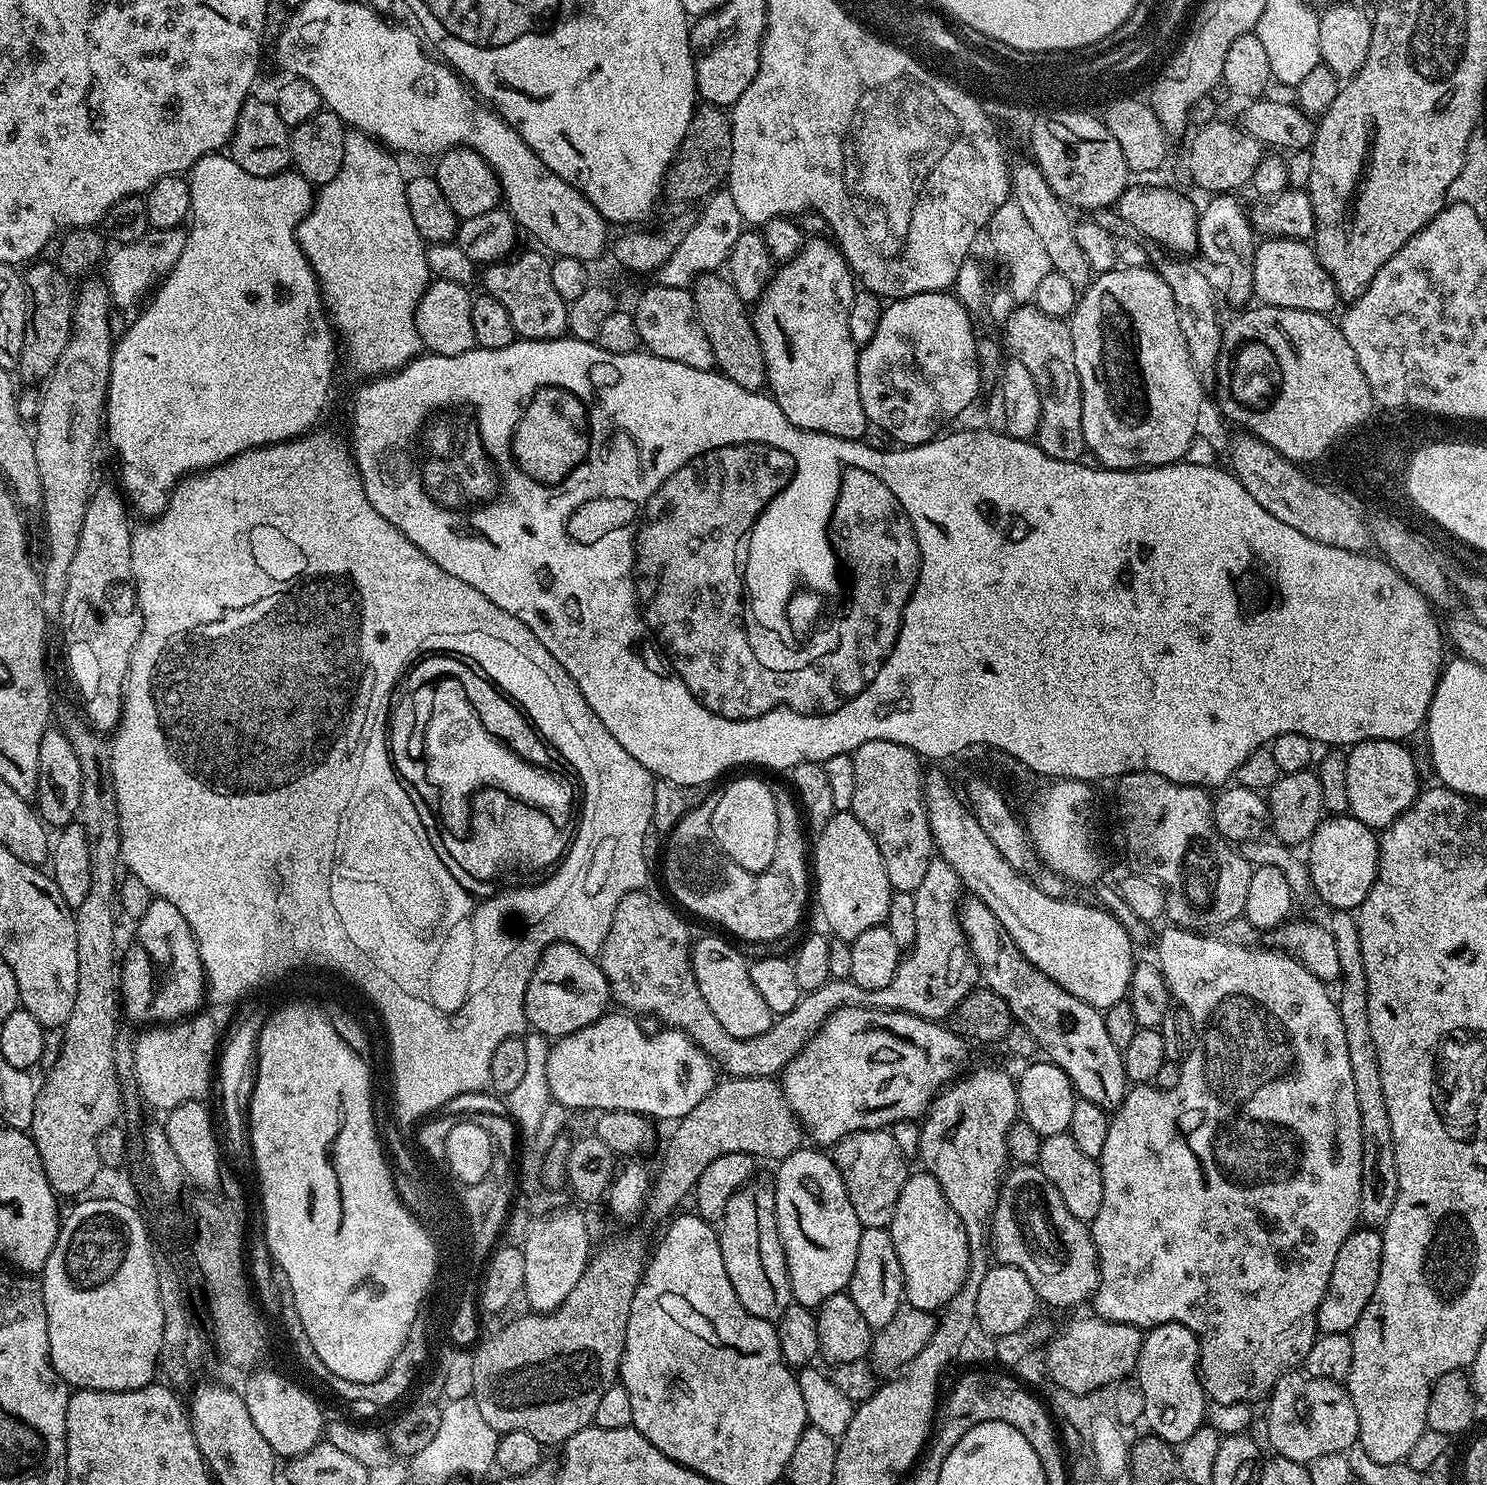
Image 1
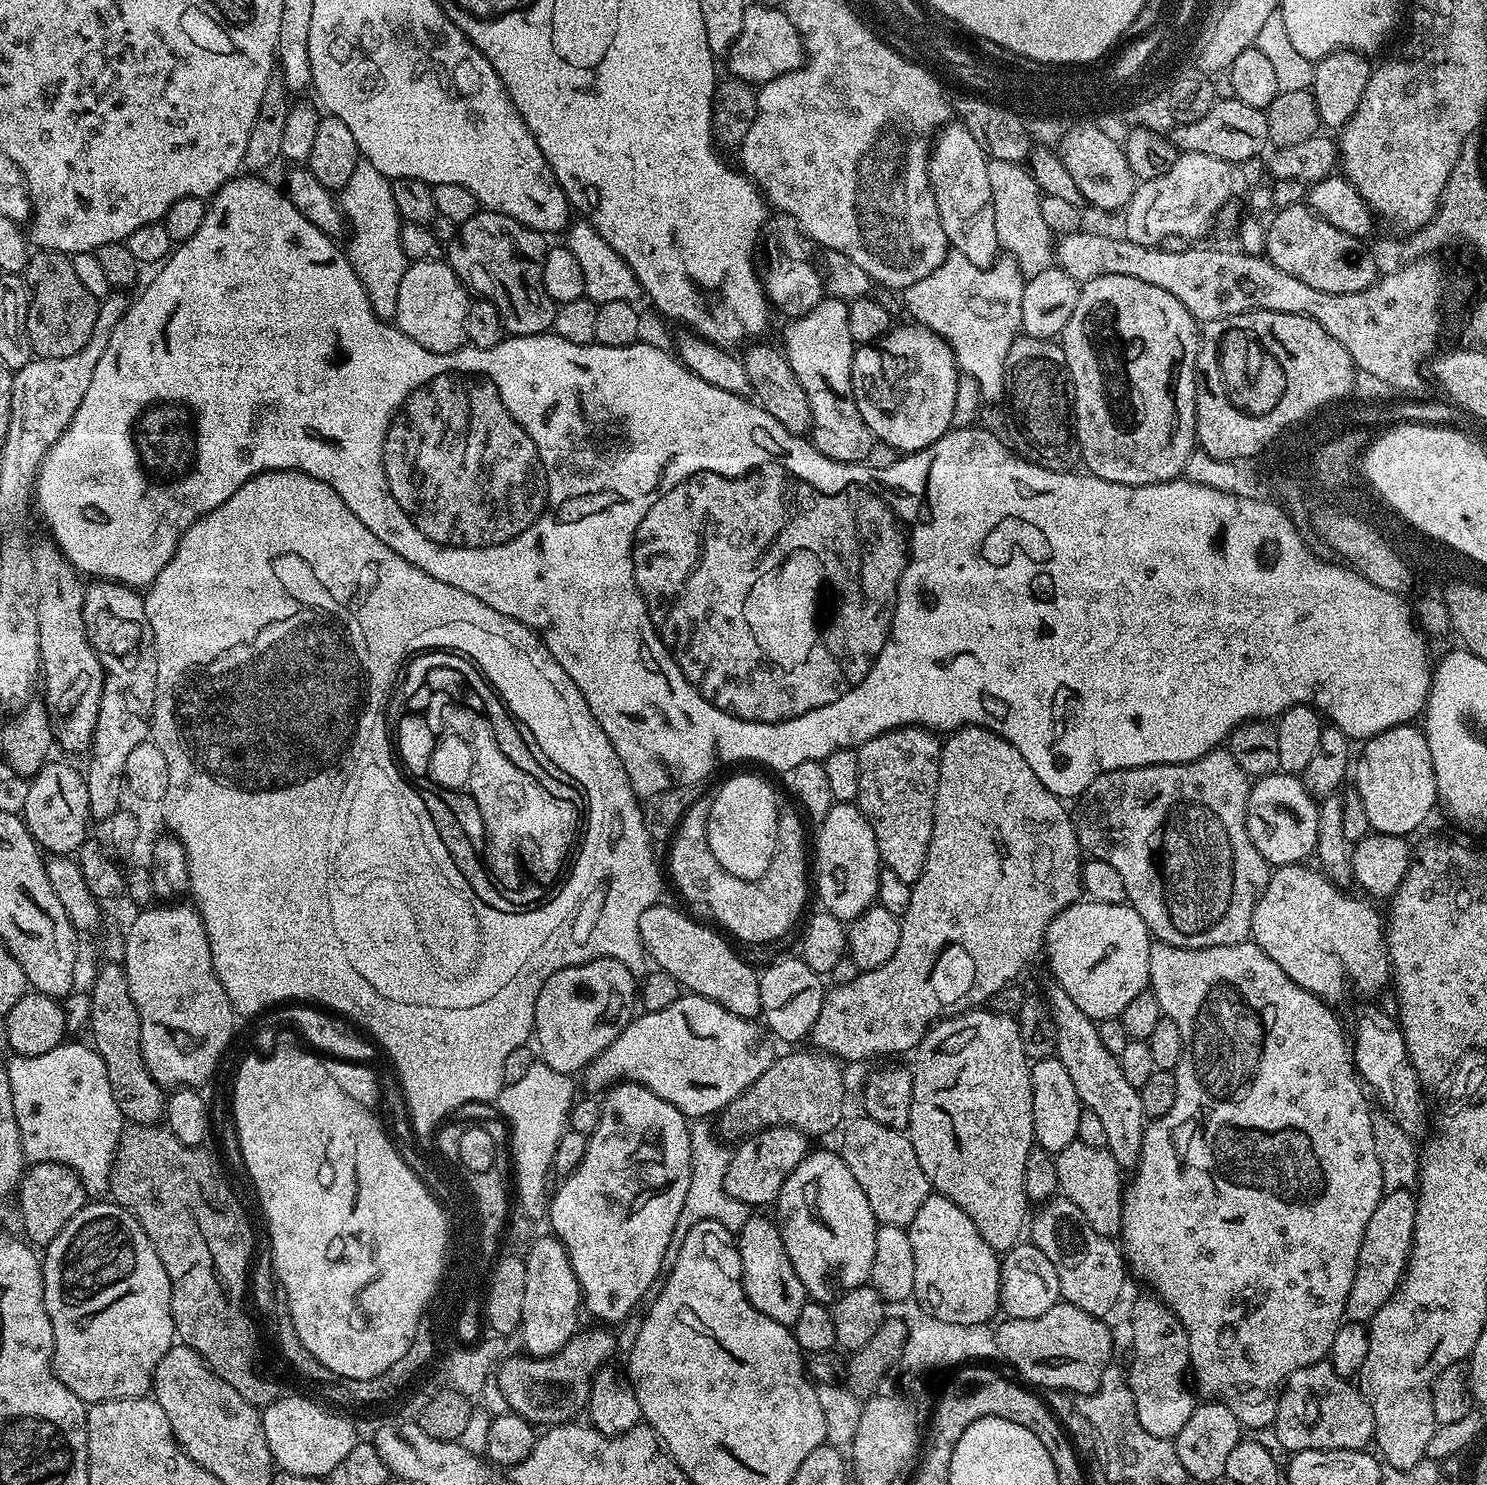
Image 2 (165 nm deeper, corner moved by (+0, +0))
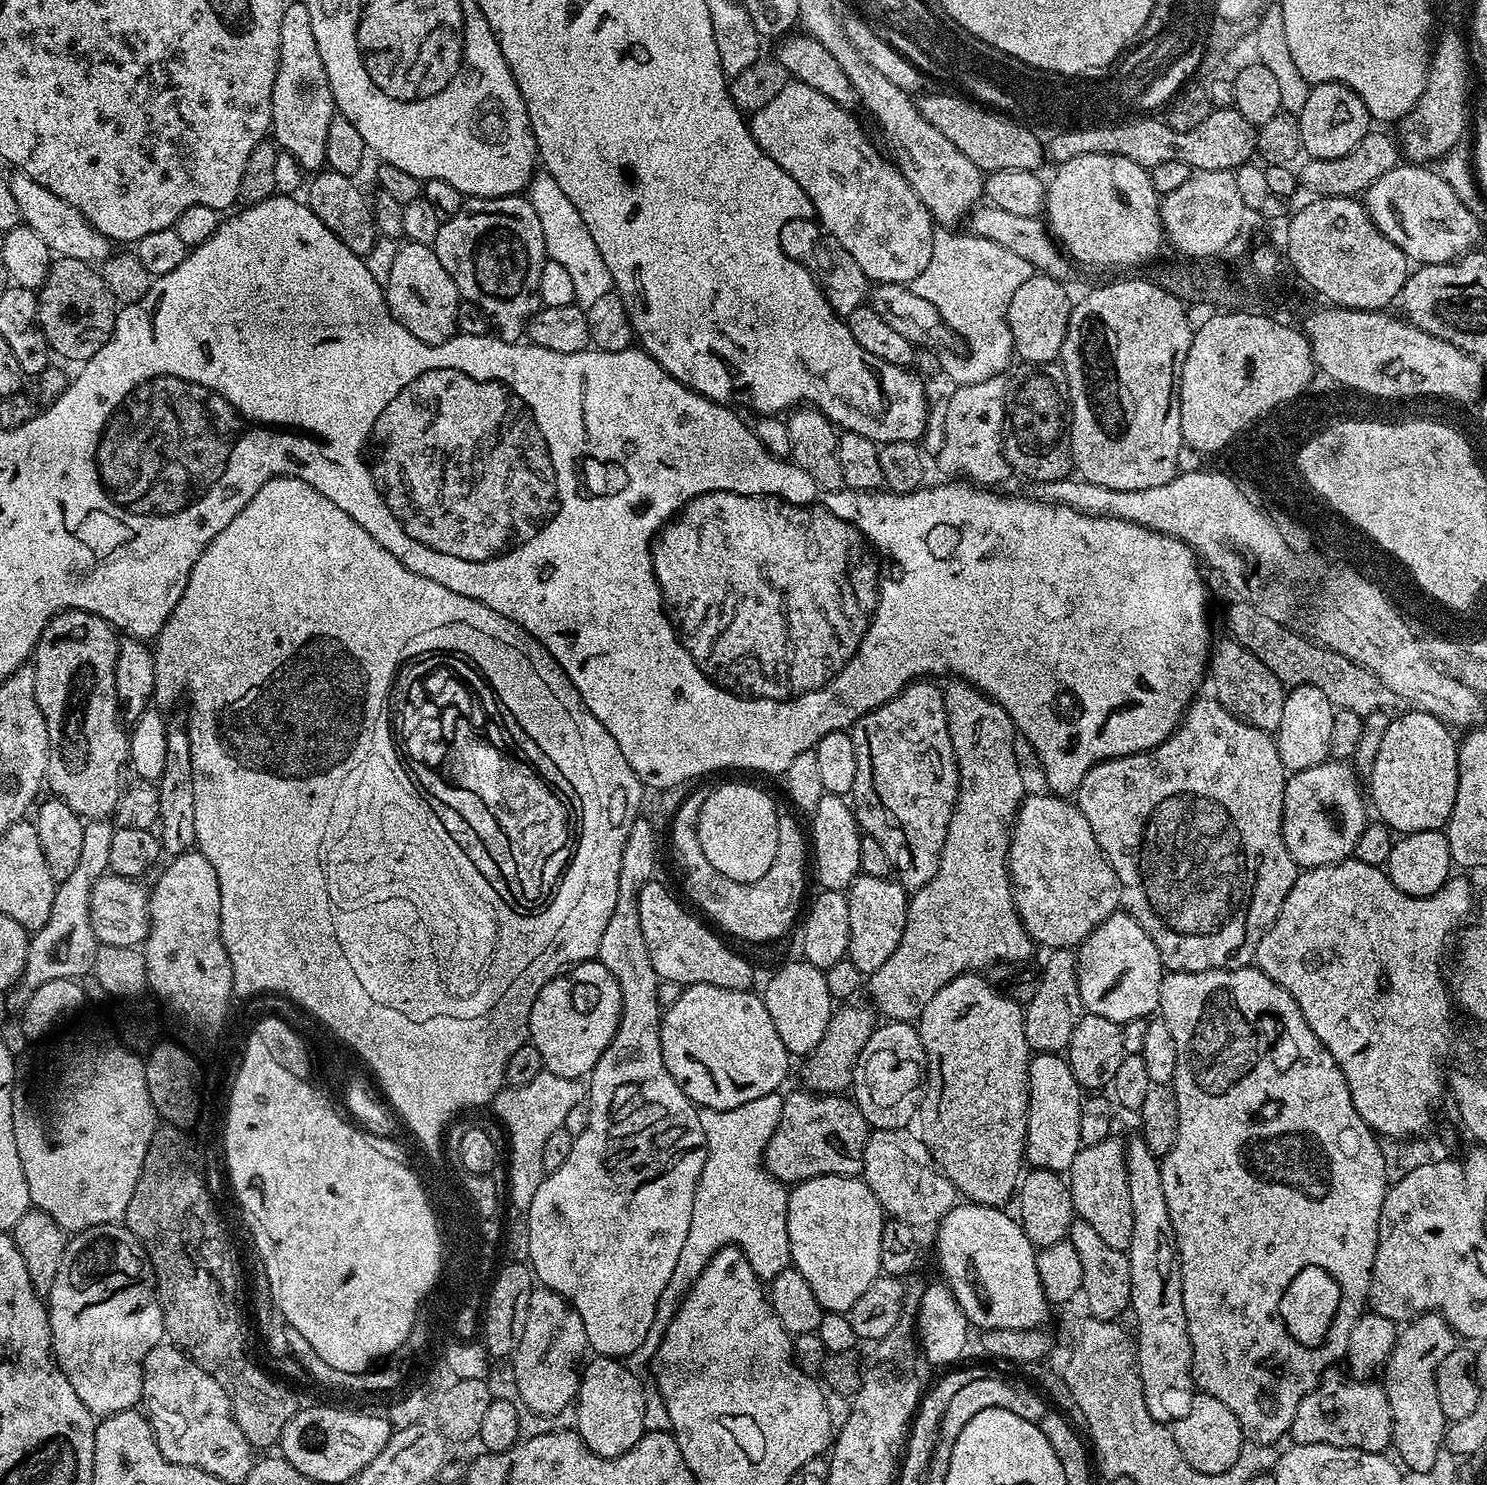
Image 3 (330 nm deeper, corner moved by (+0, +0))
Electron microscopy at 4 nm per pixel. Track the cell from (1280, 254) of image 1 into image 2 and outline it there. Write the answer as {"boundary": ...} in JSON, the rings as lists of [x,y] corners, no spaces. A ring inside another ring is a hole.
{"boundary":[[[1307,203],[1281,208],[1272,218],[1266,224],[1266,259],[1278,270],[1286,270],[1286,274],[1298,278],[1298,282],[1306,282],[1314,290],[1326,290],[1326,294],[1354,294],[1366,290],[1378,279],[1371,255],[1360,249],[1361,241],[1338,230],[1338,226],[1330,226]]]}

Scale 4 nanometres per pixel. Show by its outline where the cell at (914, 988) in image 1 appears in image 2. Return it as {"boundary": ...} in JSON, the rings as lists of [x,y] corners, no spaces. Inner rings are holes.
{"boundary":[[[967,724],[965,728],[958,728],[955,732],[951,733],[943,741],[940,750],[940,773],[938,774],[938,790],[936,791],[936,797],[934,798],[934,826],[932,827],[932,833],[930,834],[930,846],[928,847],[928,853],[926,854],[926,862],[922,866],[922,875],[916,879],[916,883],[912,885],[912,893],[910,894],[910,906],[906,910],[906,914],[900,921],[900,937],[898,938],[898,950],[894,950],[894,958],[890,958],[890,962],[886,962],[882,966],[878,966],[874,970],[869,972],[861,971],[858,978],[854,978],[854,982],[849,984],[835,985],[825,995],[822,1002],[822,1010],[818,1010],[818,1022],[814,1022],[812,1027],[812,1035],[810,1037],[811,1043],[816,1044],[815,1047],[819,1051],[826,1052],[830,1056],[835,1056],[841,1061],[847,1062],[847,1060],[868,1060],[871,1056],[876,1056],[879,1052],[908,1052],[911,1053],[915,1048],[920,1045],[920,1040],[927,1034],[929,1028],[936,1023],[941,1017],[947,1018],[949,1016],[957,1016],[960,1012],[967,1012],[973,1006],[980,1006],[987,1002],[993,994],[998,990],[1002,990],[1002,986],[1013,983],[1017,979],[1016,975],[1031,962],[1037,955],[1041,955],[1044,947],[1044,933],[1048,931],[1048,924],[1053,918],[1059,916],[1063,908],[1068,908],[1072,904],[1077,903],[1082,896],[1082,849],[1076,840],[1076,825],[1073,817],[1064,809],[1065,801],[1061,797],[1050,794],[1050,790],[1046,790],[1046,786],[1042,786],[1042,782],[1038,782],[1038,774],[1034,774],[1034,770],[1030,770],[1030,765],[1026,762],[1026,758],[1022,758],[1022,754],[1018,754],[1018,750],[1010,742],[1006,742],[1006,738],[1002,738],[998,734],[994,734],[988,728],[979,728],[977,724]]]}

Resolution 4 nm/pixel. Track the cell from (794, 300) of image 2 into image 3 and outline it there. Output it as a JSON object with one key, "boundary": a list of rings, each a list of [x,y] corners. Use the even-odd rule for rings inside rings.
{"boundary":[[[794,218],[790,222],[786,222],[786,226],[782,226],[780,231],[780,245],[784,253],[794,262],[798,262],[802,267],[809,268],[813,276],[816,277],[821,288],[824,289],[824,297],[828,299],[837,316],[847,318],[854,310],[865,307],[866,301],[870,296],[870,281],[868,275],[862,270],[862,266],[858,266],[858,262],[854,262],[849,256],[834,253],[828,249],[829,241],[826,239],[825,233],[822,231],[819,223],[815,219]]]}

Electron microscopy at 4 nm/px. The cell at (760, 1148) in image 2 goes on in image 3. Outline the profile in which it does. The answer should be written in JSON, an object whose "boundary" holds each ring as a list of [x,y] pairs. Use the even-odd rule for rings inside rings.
{"boundary":[[[799,1091],[784,1096],[782,1118],[764,1151],[764,1167],[774,1179],[780,1180],[786,1186],[795,1186],[819,1176],[859,1177],[864,1171],[864,1151],[870,1125],[862,1110],[858,1110],[855,1099],[844,1094],[821,1096],[819,1092]]]}

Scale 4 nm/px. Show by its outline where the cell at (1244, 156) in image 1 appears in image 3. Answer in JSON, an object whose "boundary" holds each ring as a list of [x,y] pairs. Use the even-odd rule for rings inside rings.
{"boundary":[[[1369,130],[1362,138],[1362,142],[1358,142],[1358,146],[1354,146],[1354,150],[1350,150],[1350,154],[1346,154],[1342,158],[1305,159],[1305,164],[1298,168],[1298,184],[1301,189],[1305,188],[1306,191],[1312,192],[1308,194],[1316,198],[1322,196],[1356,198],[1367,188],[1374,186],[1374,182],[1378,182],[1378,178],[1382,178],[1382,174],[1386,174],[1386,170],[1394,170],[1401,160],[1401,149],[1393,137],[1391,140],[1384,132]]]}

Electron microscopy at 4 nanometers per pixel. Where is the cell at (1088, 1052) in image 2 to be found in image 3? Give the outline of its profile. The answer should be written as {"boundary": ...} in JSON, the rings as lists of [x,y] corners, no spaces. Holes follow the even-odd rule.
{"boundary":[[[1139,1134],[1127,1137],[1124,1153],[1130,1208],[1134,1214],[1134,1238],[1130,1238],[1126,1255],[1130,1262],[1132,1287],[1130,1312],[1136,1315],[1136,1363],[1140,1366],[1146,1410],[1161,1424],[1171,1425],[1186,1418],[1194,1395],[1192,1347],[1182,1302],[1180,1257],[1176,1255],[1176,1235],[1170,1222],[1170,1209],[1166,1206],[1166,1194],[1162,1190],[1160,1160]]]}

